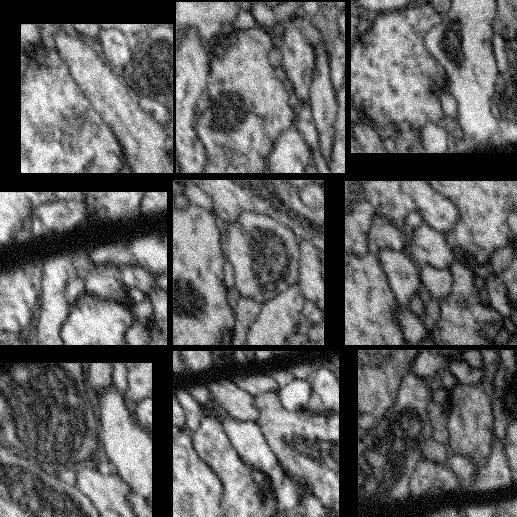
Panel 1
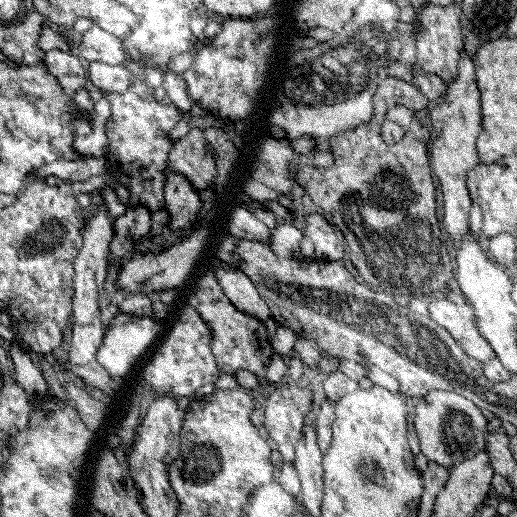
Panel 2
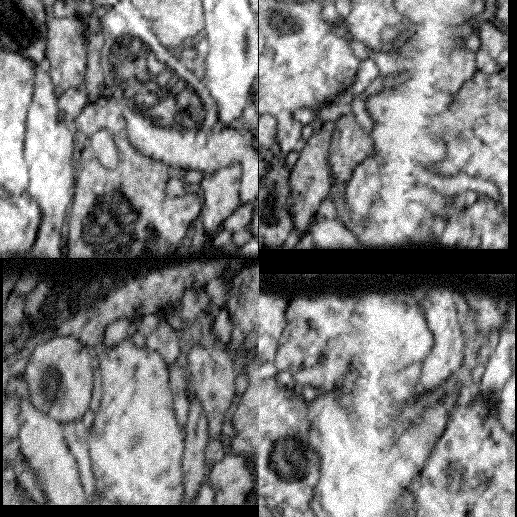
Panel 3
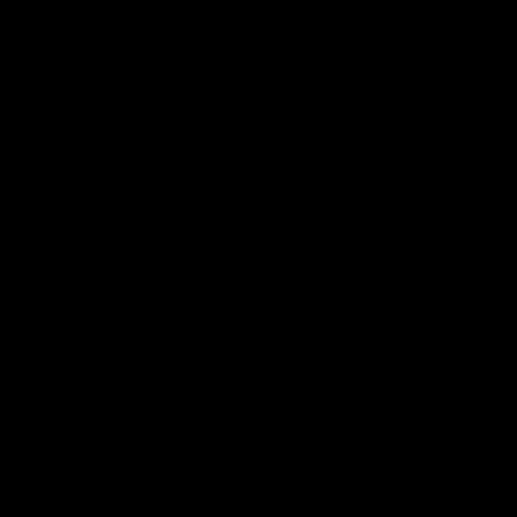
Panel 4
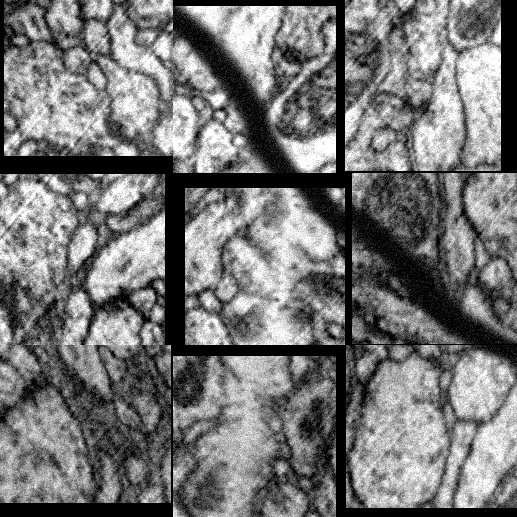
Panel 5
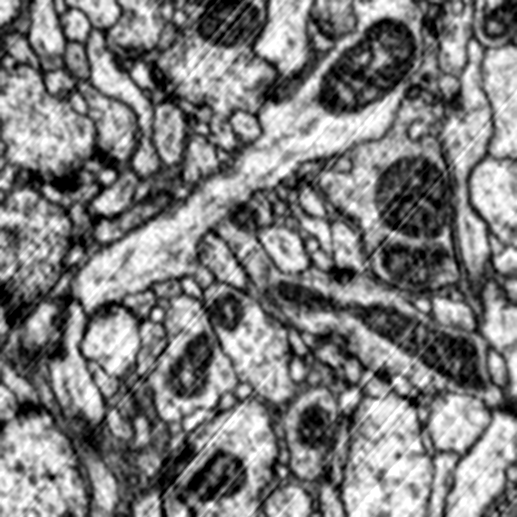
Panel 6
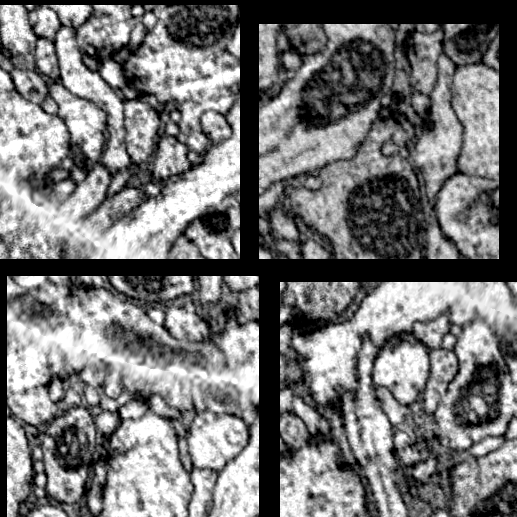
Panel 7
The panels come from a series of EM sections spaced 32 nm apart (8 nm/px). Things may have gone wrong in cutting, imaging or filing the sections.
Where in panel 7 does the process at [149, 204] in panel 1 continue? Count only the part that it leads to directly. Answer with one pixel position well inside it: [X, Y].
[142, 123]

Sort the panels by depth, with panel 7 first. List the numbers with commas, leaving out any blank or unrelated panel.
7, 6, 5, 3, 2, 1

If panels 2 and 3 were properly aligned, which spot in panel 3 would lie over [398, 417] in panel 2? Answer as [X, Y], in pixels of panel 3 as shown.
[108, 374]

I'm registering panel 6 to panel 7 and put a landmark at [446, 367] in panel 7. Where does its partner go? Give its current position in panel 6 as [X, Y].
[156, 339]

